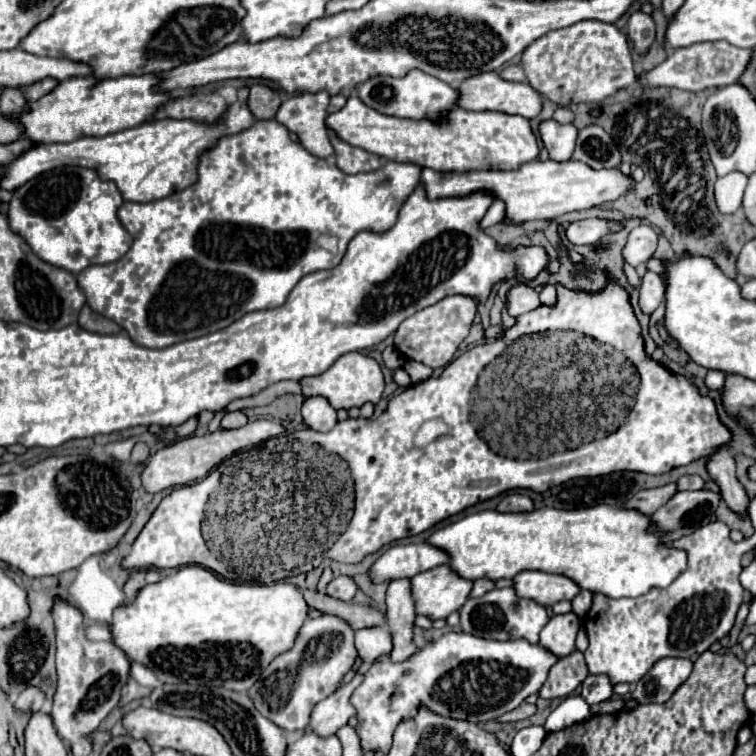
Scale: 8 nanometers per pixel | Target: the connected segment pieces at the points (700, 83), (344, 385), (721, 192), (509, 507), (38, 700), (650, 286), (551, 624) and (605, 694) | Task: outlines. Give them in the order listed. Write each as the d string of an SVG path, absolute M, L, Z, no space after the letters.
M712 41L712 43L694 43L684 49L676 49L662 65L654 67L642 77L644 85L666 85L686 91L704 91L710 87L722 87L738 81L742 73L746 71L754 51L752 49L740 49L726 41Z
M346 353L334 361L334 365L316 377L304 377L302 379L302 393L306 397L310 395L324 395L334 409L352 409L362 407L364 403L378 403L384 393L384 375L376 359L362 355L362 353Z
M732 171L724 177L718 177L714 185L714 193L720 213L734 213L740 207L746 183L748 183L748 175L744 175L742 171Z
M510 493L498 503L500 513L524 513L530 509L534 509L532 499L528 495L520 495L520 493Z
M30 685L20 693L20 697L16 699L16 705L22 711L40 711L44 707L44 701L46 701L44 691L40 687Z
M646 271L642 279L644 281L640 287L640 307L644 313L652 313L664 297L664 285L662 285L660 275L654 271Z
M574 611L554 615L540 631L540 645L550 649L556 657L566 657L574 651L574 639L580 627L582 617L578 617Z
M588 675L582 683L582 697L586 703L602 703L614 695L614 685L608 675Z

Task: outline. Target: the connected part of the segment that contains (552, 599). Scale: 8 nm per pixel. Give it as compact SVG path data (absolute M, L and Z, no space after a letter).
M522 571L514 577L514 589L520 597L538 601L540 605L554 605L562 599L572 601L582 589L570 577L544 573L544 571Z

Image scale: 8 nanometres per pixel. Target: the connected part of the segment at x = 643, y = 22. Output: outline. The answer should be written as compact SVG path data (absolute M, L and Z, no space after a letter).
M634 11L628 19L628 35L632 37L638 51L646 51L650 43L656 39L656 25L650 15L642 11Z

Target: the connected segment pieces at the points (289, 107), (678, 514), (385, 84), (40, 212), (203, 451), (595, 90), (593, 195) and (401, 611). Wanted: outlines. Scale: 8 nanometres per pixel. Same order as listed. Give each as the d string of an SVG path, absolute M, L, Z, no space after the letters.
M306 91L288 97L276 115L282 125L298 135L302 147L320 159L330 159L334 155L334 147L324 125L328 115L328 101L328 91Z
M708 489L678 491L662 509L658 509L658 513L650 515L650 519L654 521L654 529L662 533L662 539L670 543L708 525L720 499L720 493Z
M412 69L404 77L388 77L388 75L376 75L356 87L356 95L372 109L394 115L394 117L406 117L406 119L438 119L440 115L446 115L456 101L456 89L450 85L438 81L436 77L430 77L428 73L422 73L418 69Z
M56 167L46 171L22 187L16 189L10 207L8 207L8 221L10 229L20 233L26 243L34 249L38 257L42 257L50 265L58 265L70 273L80 273L88 265L102 265L118 261L132 245L132 235L122 227L116 217L118 207L124 203L120 191L112 181L102 181L96 169L88 167Z
M256 419L244 427L238 427L238 429L218 429L214 433L206 433L206 435L188 435L180 441L174 441L174 443L162 447L160 451L152 453L142 463L142 475L140 475L142 485L148 493L158 493L168 487L194 483L198 479L204 479L212 469L216 469L224 459L232 457L236 451L250 449L266 439L282 435L282 433L284 433L284 427L278 421Z
M578 21L570 27L550 31L536 39L522 55L522 67L528 83L546 99L558 105L598 103L620 89L636 85L632 57L626 35L612 23Z
M530 161L512 171L468 171L468 173L440 173L422 169L422 183L426 185L428 199L436 197L458 197L478 189L492 191L506 203L506 217L512 221L538 221L558 219L564 213L590 209L634 191L636 181L632 175L622 173L618 167L592 169L582 161Z
M392 579L386 591L386 617L388 631L392 635L392 651L390 659L394 663L404 663L410 659L418 647L414 643L414 597L410 579Z

